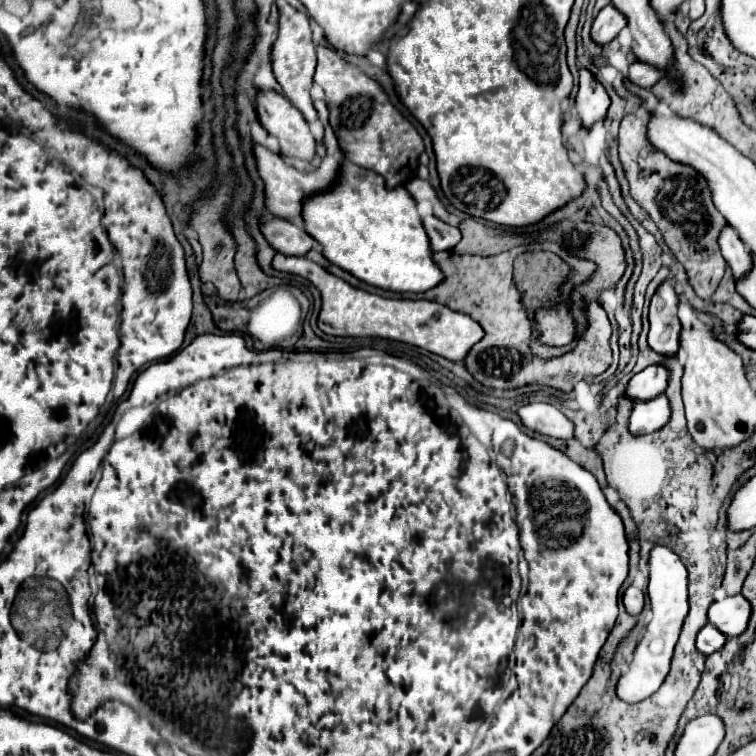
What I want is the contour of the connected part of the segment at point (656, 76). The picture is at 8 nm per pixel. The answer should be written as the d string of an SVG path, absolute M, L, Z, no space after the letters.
M632 62L628 68L628 80L640 88L654 86L660 78L664 78L664 72L660 68L652 68L652 64L644 62Z

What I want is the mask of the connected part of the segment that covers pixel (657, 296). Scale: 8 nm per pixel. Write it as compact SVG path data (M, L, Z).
M664 280L650 300L650 348L664 356L676 354L680 330L682 324L678 320L678 296L674 292L674 286Z

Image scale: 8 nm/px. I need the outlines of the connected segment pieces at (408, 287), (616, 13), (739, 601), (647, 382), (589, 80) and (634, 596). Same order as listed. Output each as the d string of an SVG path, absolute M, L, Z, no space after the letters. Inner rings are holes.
M344 164L344 172L340 172L340 184L336 184L336 190L324 192L324 196L312 196L304 200L304 224L310 236L318 240L324 248L324 256L356 276L358 280L392 290L392 292L428 292L444 282L444 272L434 264L432 248L428 234L424 230L422 218L416 210L416 200L406 190L404 184L388 188L384 184L384 178L380 174L368 172L366 168L360 168L356 164Z
M608 4L598 12L598 16L596 16L594 24L592 24L592 38L598 44L608 44L612 38L618 36L618 32L624 26L626 26L624 14L616 6Z
M742 594L716 600L708 610L708 620L726 636L740 636L742 632L746 632L750 616L752 606Z
M652 364L632 376L626 394L634 400L654 398L666 390L666 380L668 380L668 368L662 364Z
M580 66L580 90L576 98L576 108L584 126L590 128L596 120L604 118L608 106L610 106L610 98L604 86L586 68Z
M630 586L626 592L624 592L624 606L626 606L626 612L630 616L638 616L644 608L644 594L642 590L638 590L636 586Z

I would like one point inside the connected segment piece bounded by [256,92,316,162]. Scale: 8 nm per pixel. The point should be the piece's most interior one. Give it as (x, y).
(278, 116)

